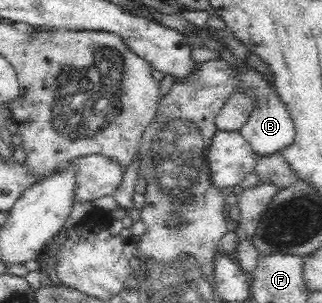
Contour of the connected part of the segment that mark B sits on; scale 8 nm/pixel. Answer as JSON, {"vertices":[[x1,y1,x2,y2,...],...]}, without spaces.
{"vertices":[[243,59,241,60,241,65,231,65,235,79,238,80,235,84,236,89,242,90,245,94,251,94,251,97,254,97,255,99,255,107,251,110,251,114,245,121,245,124,241,126,239,134,241,134,241,136,250,144,250,147,256,152,256,154,260,154,261,156,271,156,271,154,277,152,277,150,284,152,283,148,287,148,287,146,289,146,294,140,295,125,293,119,291,118,285,103,279,99,273,81,271,82,271,80,267,78,267,74,263,74,256,68,253,68,246,63,246,61,246,59]]}

